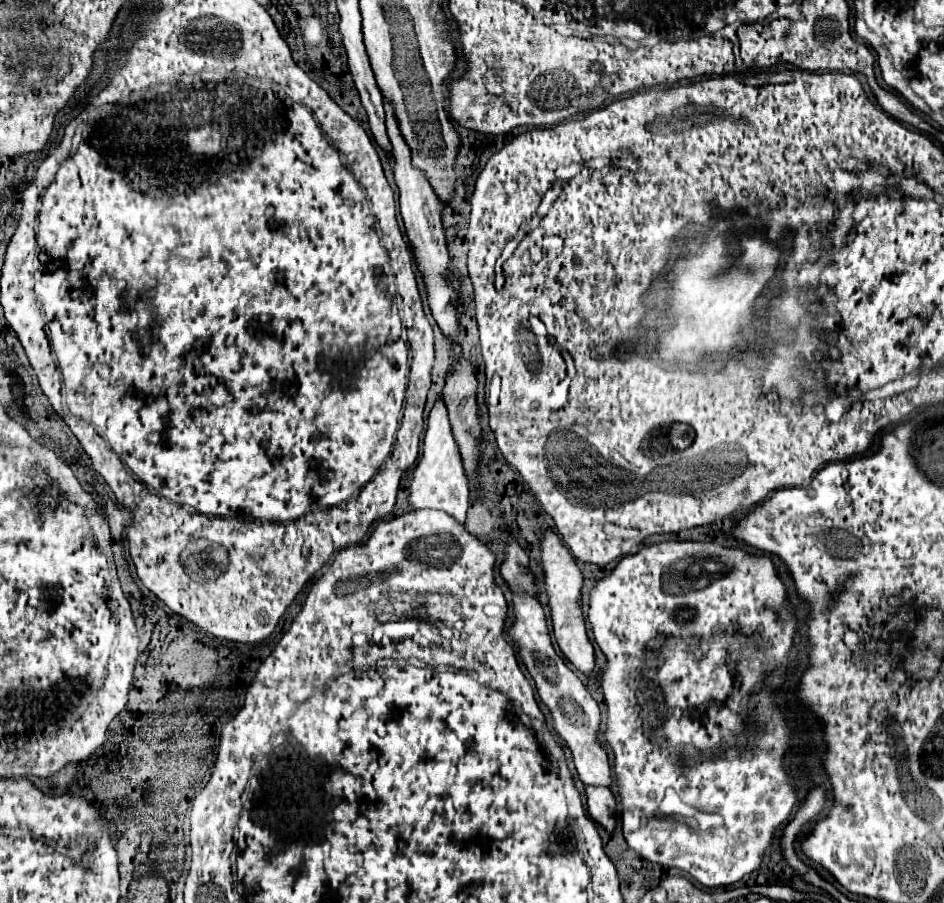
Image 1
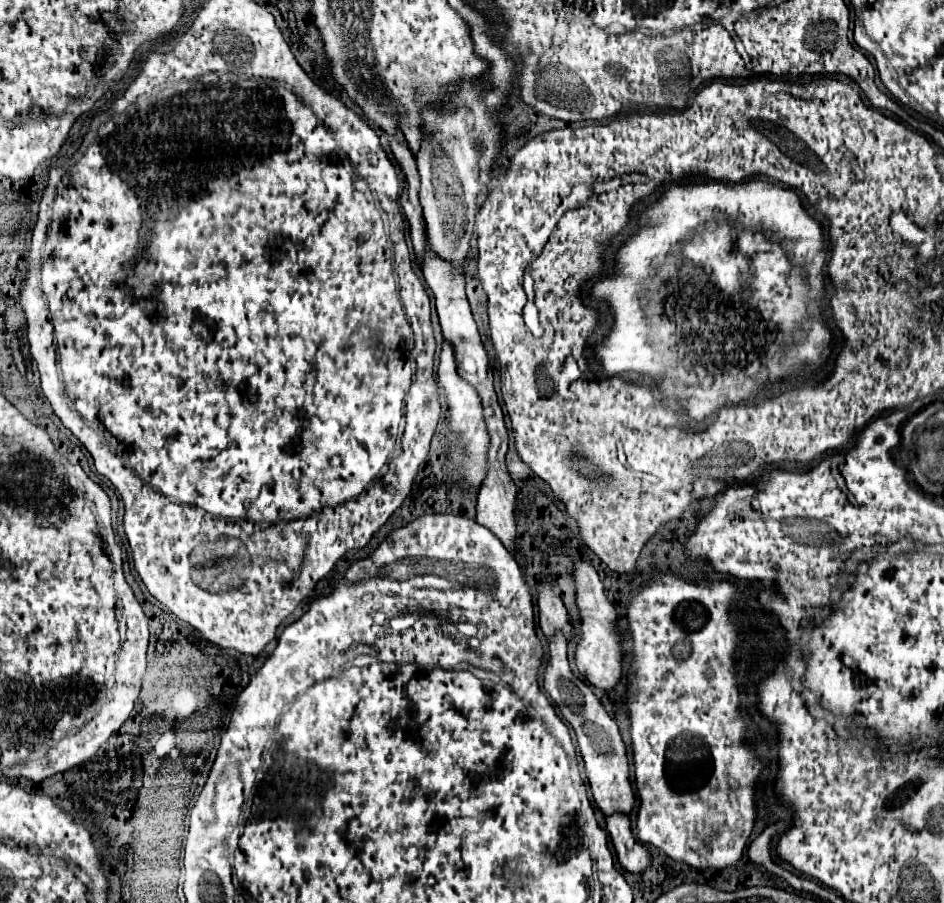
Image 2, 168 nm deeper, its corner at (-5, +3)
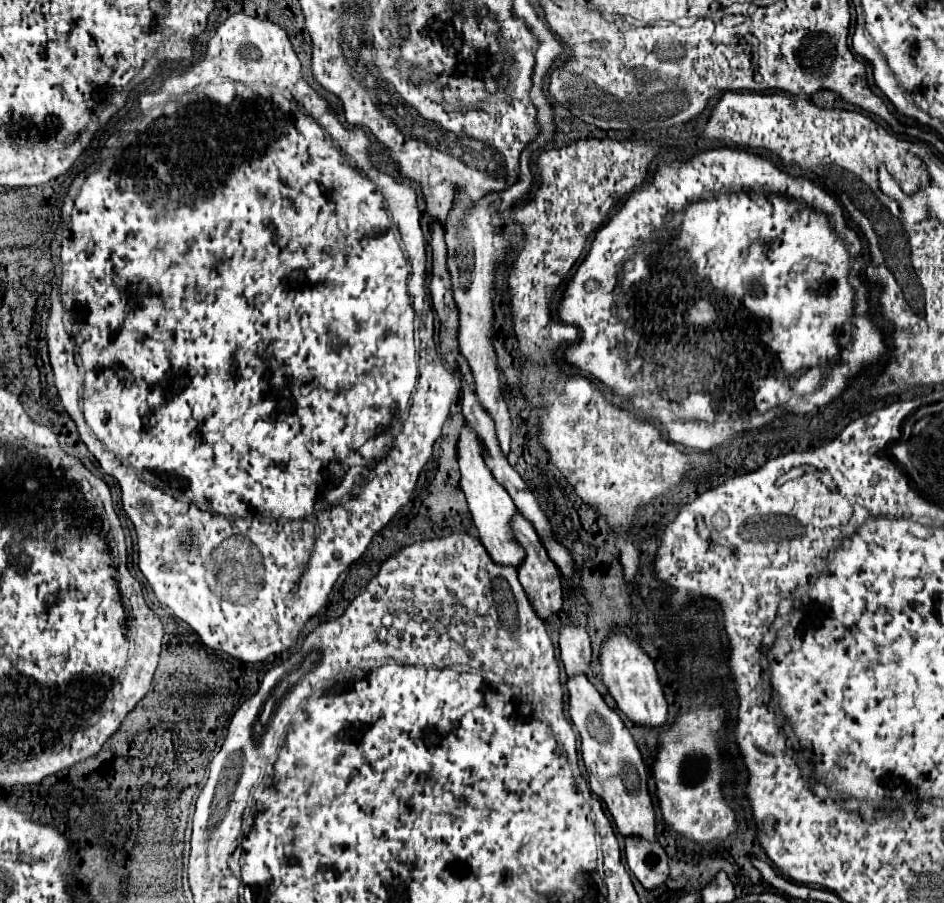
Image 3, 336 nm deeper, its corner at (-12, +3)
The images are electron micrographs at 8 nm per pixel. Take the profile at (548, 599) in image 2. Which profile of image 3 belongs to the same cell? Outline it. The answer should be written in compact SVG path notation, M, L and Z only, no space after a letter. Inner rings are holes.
M567 622L559 628L559 650L567 674L585 674L591 662L591 642L583 626Z

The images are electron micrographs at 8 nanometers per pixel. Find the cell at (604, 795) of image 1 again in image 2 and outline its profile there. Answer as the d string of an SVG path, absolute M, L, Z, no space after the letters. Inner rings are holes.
M624 814L608 816L606 818L606 830L612 838L618 862L626 872L640 874L652 866L650 850L634 838L632 828L630 828L630 820Z

